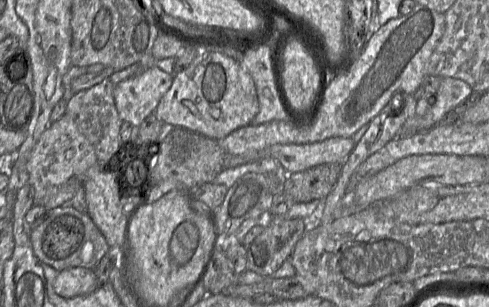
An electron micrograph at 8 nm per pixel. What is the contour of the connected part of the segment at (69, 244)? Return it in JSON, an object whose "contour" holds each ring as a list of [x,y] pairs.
{"contour":[[[60,206],[52,208],[47,212],[47,218],[30,234],[30,243],[33,253],[40,263],[47,264],[58,272],[65,269],[83,267],[93,269],[99,261],[110,251],[110,247],[87,212],[82,213],[73,207]]]}

